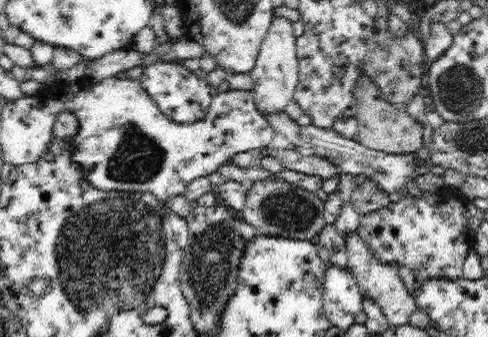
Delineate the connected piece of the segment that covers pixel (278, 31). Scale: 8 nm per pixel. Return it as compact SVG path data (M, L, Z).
M275 18L263 38L255 60L255 68L251 70L252 95L257 112L267 114L281 114L285 107L294 101L294 92L298 81L299 60L297 59L292 26L286 18Z

